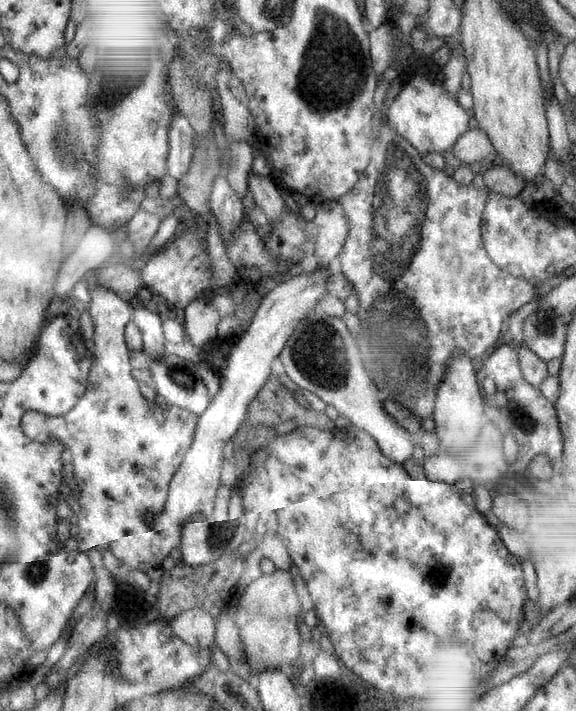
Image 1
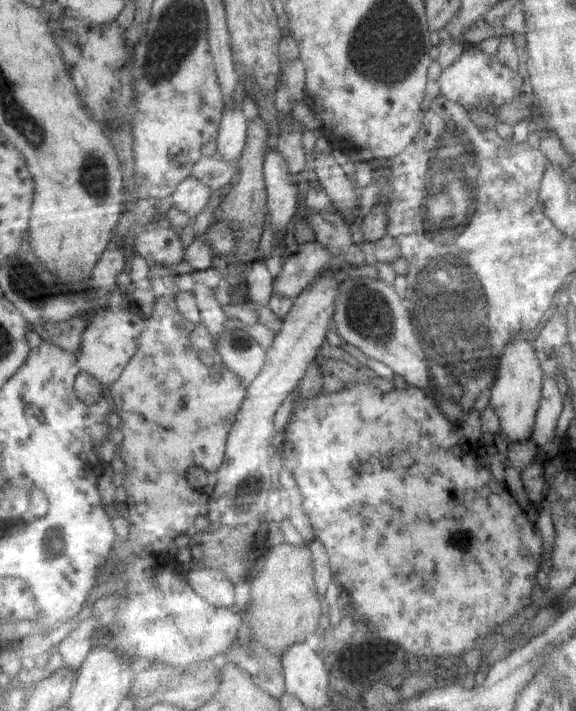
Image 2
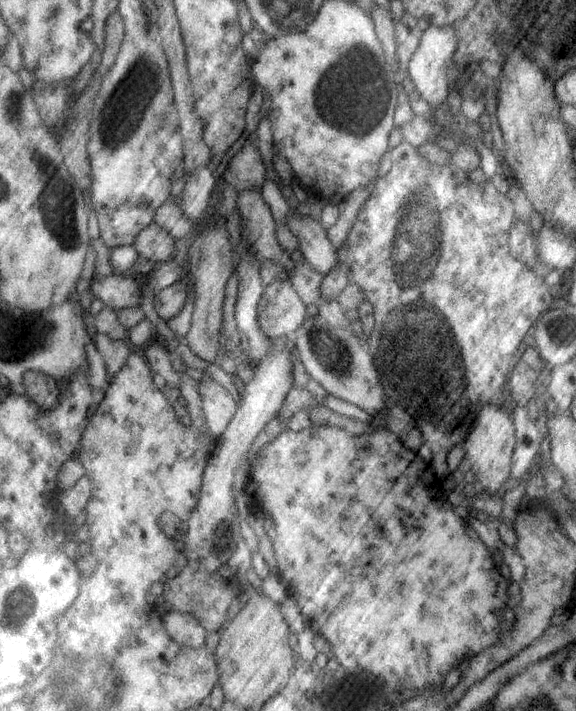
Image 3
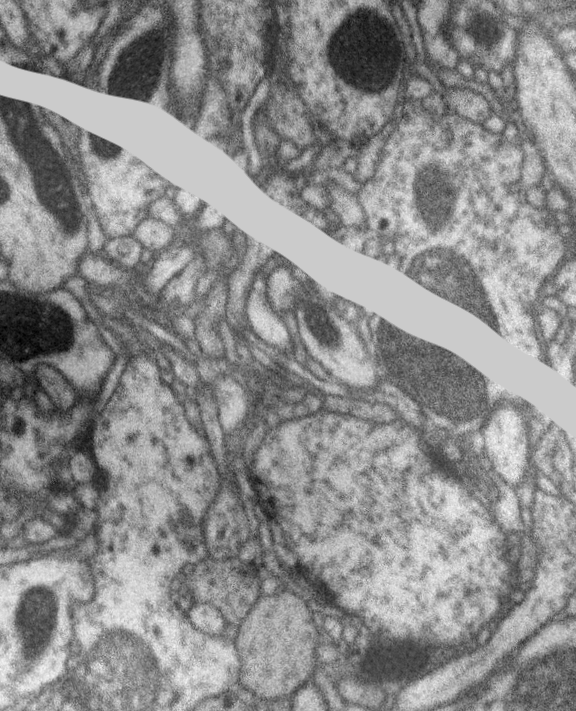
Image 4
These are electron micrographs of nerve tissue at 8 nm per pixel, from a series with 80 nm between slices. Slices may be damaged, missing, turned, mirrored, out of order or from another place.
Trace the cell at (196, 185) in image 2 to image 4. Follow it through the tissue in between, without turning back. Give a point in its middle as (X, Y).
(152, 235)

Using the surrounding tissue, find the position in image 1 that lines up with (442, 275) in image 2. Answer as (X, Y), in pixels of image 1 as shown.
(388, 312)

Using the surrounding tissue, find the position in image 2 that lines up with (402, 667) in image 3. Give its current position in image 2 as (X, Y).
(429, 623)

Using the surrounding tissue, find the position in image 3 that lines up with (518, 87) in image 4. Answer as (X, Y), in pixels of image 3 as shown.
(506, 139)

